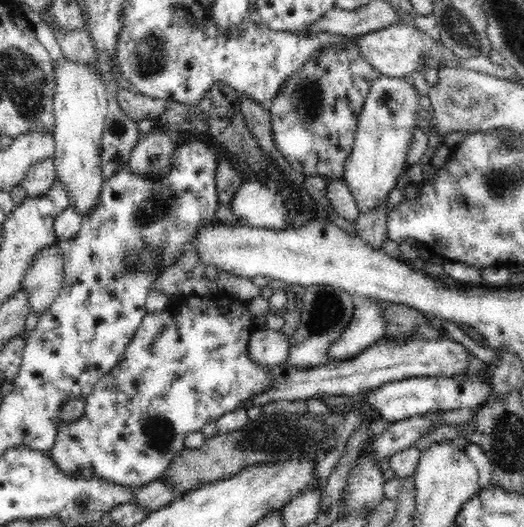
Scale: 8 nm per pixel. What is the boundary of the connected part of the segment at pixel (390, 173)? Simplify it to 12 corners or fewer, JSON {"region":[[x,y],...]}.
{"region":[[410,78],[372,81],[341,178],[361,213],[409,168],[420,100]]}

